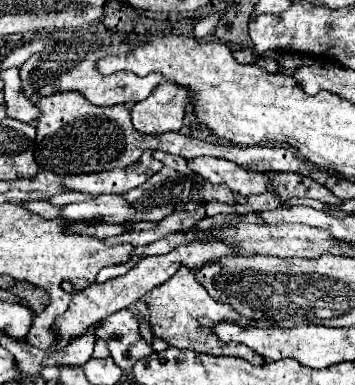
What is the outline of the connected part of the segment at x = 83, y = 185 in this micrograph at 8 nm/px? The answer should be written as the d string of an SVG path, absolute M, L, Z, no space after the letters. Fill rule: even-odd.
M146 150L140 160L128 168L92 172L92 174L72 174L62 178L62 186L72 192L84 194L124 194L140 184L144 184L152 174L156 174L164 164L152 156L154 150Z

